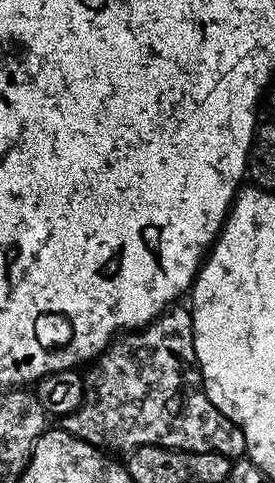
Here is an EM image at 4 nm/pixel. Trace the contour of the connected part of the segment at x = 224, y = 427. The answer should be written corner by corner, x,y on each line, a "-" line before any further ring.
172,305
168,307
158,319
154,319
154,321
147,324
146,327
132,330
130,333
116,338
106,351
99,354
98,359
90,364
89,370
91,370
91,372
89,372
88,375
85,375
85,378
83,379
83,404
81,404
73,414
62,416
62,430
68,431
69,434
75,435
81,441
85,441
89,445
93,445
100,449
116,447
120,453
126,453
133,450
134,447
140,447
141,445
157,445
158,447
172,447
178,451
221,453
225,458
234,461
246,452
245,433
233,421
229,421
229,417
225,417
225,413
221,413
221,409
217,409
217,405
213,405
213,401
209,401
209,397
203,391
203,378
199,372
199,363
195,359
191,312
186,306
179,306
183,305

